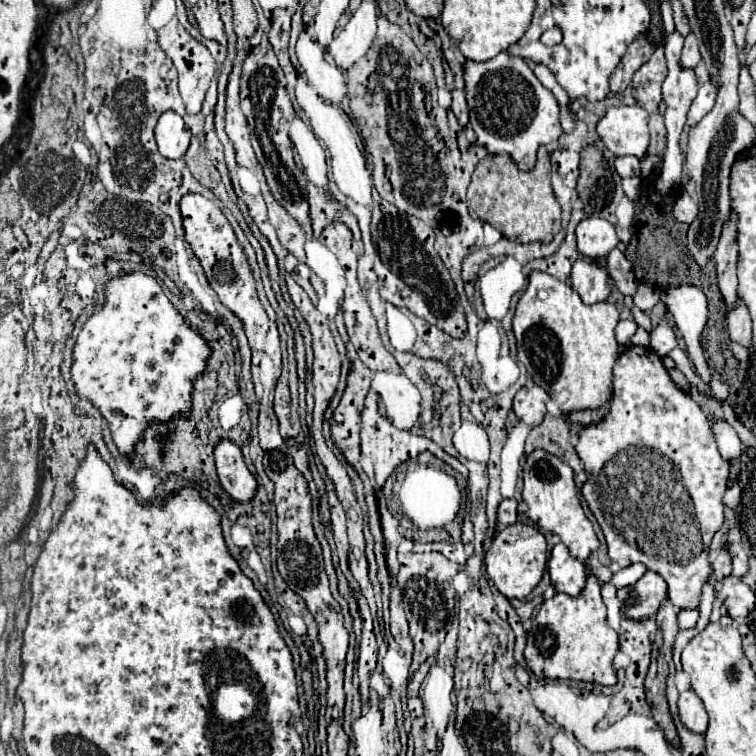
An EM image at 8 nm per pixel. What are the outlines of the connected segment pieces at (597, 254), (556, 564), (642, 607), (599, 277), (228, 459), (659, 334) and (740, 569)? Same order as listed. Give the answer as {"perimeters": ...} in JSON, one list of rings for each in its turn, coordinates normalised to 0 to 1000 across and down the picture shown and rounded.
{"perimeters":[[[[791,286],[772,288],[762,299],[762,317],[765,317],[765,331],[770,339],[778,341],[796,341],[804,339],[810,328],[817,323],[817,312],[812,299]]],[[[735,720],[730,725],[728,741],[725,741],[725,757],[738,783],[765,788],[775,775],[772,743],[767,743],[765,738],[757,738],[746,720]]],[[[854,757],[839,775],[825,778],[825,812],[836,820],[849,820],[870,810],[873,799],[884,791],[881,770],[868,757]]],[[[765,341],[757,352],[754,378],[767,389],[772,402],[799,399],[810,386],[810,368],[802,354],[788,352],[775,341]]],[[[294,582],[286,590],[283,603],[294,646],[307,656],[310,664],[331,664],[339,656],[341,638],[325,619],[317,593],[304,582]]],[[[873,421],[870,431],[860,439],[862,442],[862,452],[860,458],[865,460],[868,468],[873,466],[884,466],[884,460],[894,460],[894,442],[889,437],[889,431],[881,426],[881,421]]],[[[966,717],[966,733],[968,733],[968,757],[971,757],[971,762],[984,762],[987,757],[989,757],[989,735],[987,735],[987,730],[984,730],[984,725],[974,717]]]]}

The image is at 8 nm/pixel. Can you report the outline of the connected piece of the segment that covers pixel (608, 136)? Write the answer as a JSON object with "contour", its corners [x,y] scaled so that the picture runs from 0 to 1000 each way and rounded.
{"contour":[[[810,140],[794,156],[788,175],[812,206],[849,209],[857,198],[857,148],[839,140]]]}

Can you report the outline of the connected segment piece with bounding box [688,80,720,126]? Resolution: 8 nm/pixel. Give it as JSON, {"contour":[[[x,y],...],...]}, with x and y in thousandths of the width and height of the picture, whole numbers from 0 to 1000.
{"contour":[[[937,106],[934,111],[926,114],[923,127],[910,148],[910,167],[921,167],[942,146],[942,140],[947,138],[947,119],[950,116],[952,116],[950,108],[942,108],[942,106]]]}

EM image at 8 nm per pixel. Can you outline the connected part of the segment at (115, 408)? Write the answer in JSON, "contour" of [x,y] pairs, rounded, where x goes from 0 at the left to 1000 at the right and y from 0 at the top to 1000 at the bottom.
{"contour":[[[177,357],[159,360],[138,376],[138,402],[127,410],[101,444],[101,455],[95,463],[95,484],[93,497],[98,516],[106,526],[122,529],[122,534],[140,553],[151,587],[159,601],[169,608],[177,608],[180,587],[190,582],[190,571],[204,558],[228,558],[230,553],[251,556],[254,550],[254,516],[262,497],[272,492],[275,474],[280,471],[280,460],[275,450],[254,437],[241,415],[230,407],[230,402],[220,394],[214,378],[206,368]]]}

